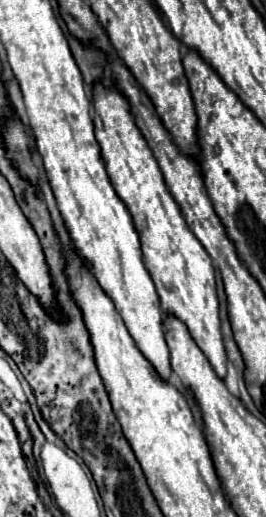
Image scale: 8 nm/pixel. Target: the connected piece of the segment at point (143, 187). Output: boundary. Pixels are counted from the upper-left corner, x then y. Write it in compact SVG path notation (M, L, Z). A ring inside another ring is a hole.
M97 83L93 93L93 109L95 137L99 141L107 173L117 195L131 211L141 241L143 261L155 283L161 309L165 311L165 315L173 315L187 325L193 341L205 353L215 373L225 379L227 353L221 335L219 301L215 293L215 271L211 265L211 257L207 255L205 247L201 247L199 239L189 231L175 199L167 191L161 169L153 157L153 151L135 125L127 99L115 87L105 89L101 83Z

